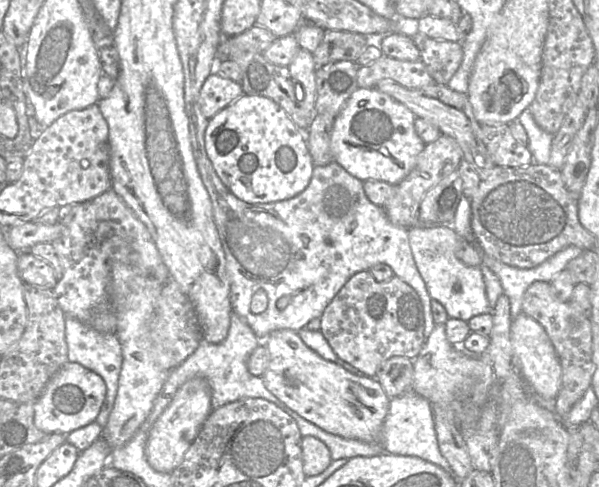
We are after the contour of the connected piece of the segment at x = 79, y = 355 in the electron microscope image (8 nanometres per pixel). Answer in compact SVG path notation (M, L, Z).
M69 316L65 317L65 338L68 347L68 362L78 363L86 369L93 371L105 382L106 396L100 413L96 418L97 423L104 427L112 410L118 390L118 380L122 366L120 343L115 334L98 332Z

